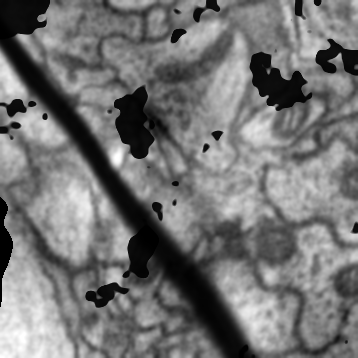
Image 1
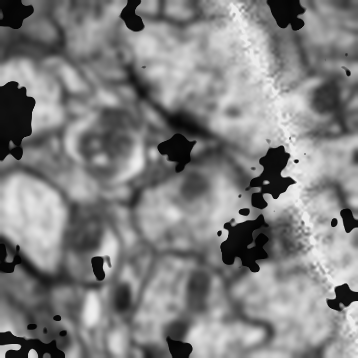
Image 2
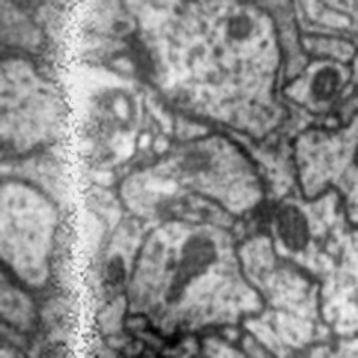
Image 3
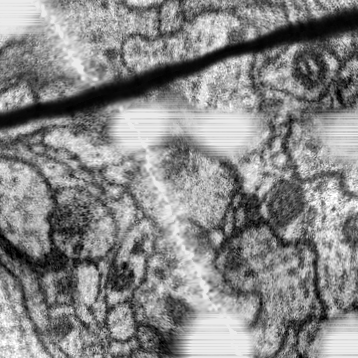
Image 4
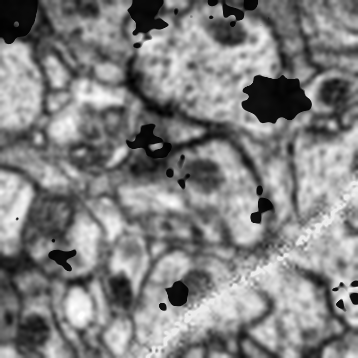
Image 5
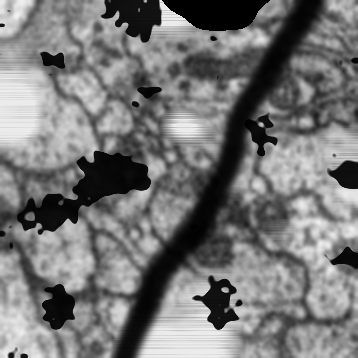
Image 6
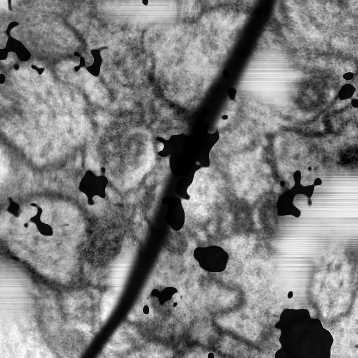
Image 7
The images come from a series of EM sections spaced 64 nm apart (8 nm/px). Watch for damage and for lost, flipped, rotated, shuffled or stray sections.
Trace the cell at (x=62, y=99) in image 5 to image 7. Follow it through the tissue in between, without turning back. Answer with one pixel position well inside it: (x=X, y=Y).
(x=102, y=117)

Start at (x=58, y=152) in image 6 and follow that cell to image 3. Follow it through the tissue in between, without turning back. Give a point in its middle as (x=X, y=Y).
(x=11, y=103)

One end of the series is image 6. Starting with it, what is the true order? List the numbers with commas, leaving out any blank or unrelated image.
6, 1, 4, 7, 2, 3, 5

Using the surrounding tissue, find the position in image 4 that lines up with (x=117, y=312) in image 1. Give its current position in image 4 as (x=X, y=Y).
(x=94, y=322)

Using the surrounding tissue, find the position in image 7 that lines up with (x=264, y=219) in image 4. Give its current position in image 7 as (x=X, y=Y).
(x=257, y=226)

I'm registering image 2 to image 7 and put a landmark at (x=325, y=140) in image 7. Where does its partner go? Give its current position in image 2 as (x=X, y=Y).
(x=341, y=141)

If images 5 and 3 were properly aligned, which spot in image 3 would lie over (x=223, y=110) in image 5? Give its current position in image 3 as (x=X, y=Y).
(x=229, y=110)

